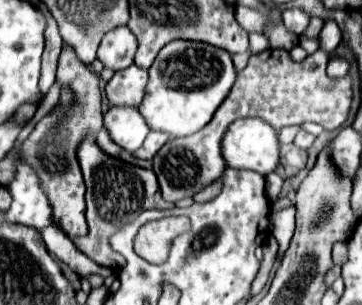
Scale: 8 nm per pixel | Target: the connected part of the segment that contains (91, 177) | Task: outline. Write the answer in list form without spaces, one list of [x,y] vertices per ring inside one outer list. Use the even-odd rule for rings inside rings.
[[[86,135],[80,141],[80,147],[76,151],[76,159],[80,163],[84,181],[86,181],[86,221],[88,221],[88,235],[80,239],[72,239],[76,249],[80,249],[86,257],[96,261],[102,267],[108,267],[112,271],[118,271],[124,267],[126,259],[112,251],[108,245],[108,237],[126,221],[136,217],[144,209],[170,209],[172,205],[166,203],[160,195],[160,187],[156,181],[156,175],[152,169],[142,169],[130,163],[124,163],[118,157],[106,155],[98,145],[94,135]]]

